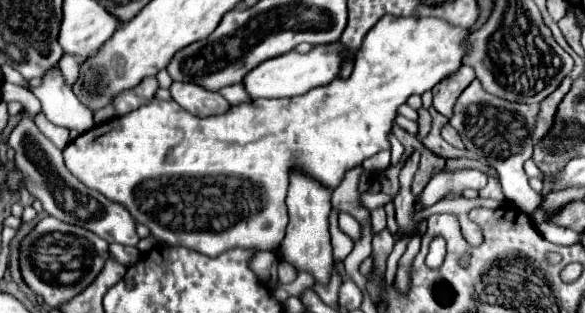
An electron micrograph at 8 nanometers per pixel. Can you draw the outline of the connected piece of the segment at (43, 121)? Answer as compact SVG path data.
M38 113L38 115L34 117L34 123L38 125L38 129L40 129L58 149L64 149L64 147L68 145L70 137L68 137L68 129L66 129L66 127L58 127L58 125L50 123L50 121L44 117L44 113Z

